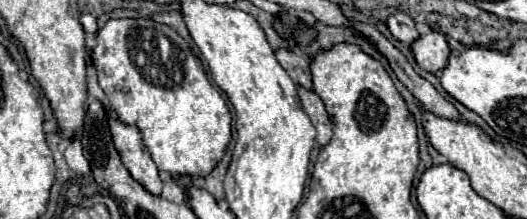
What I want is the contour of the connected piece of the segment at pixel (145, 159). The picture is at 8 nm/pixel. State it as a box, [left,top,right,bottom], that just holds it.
[105,112,161,194]

